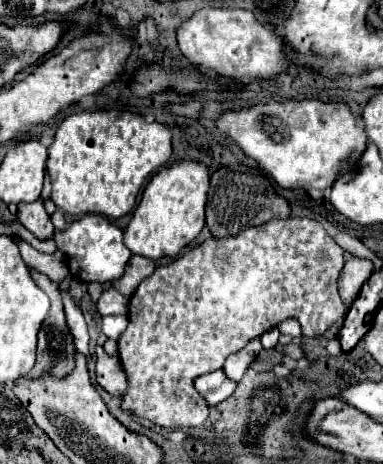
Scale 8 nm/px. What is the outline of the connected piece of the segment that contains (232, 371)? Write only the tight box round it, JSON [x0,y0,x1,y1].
[223,338,263,382]

